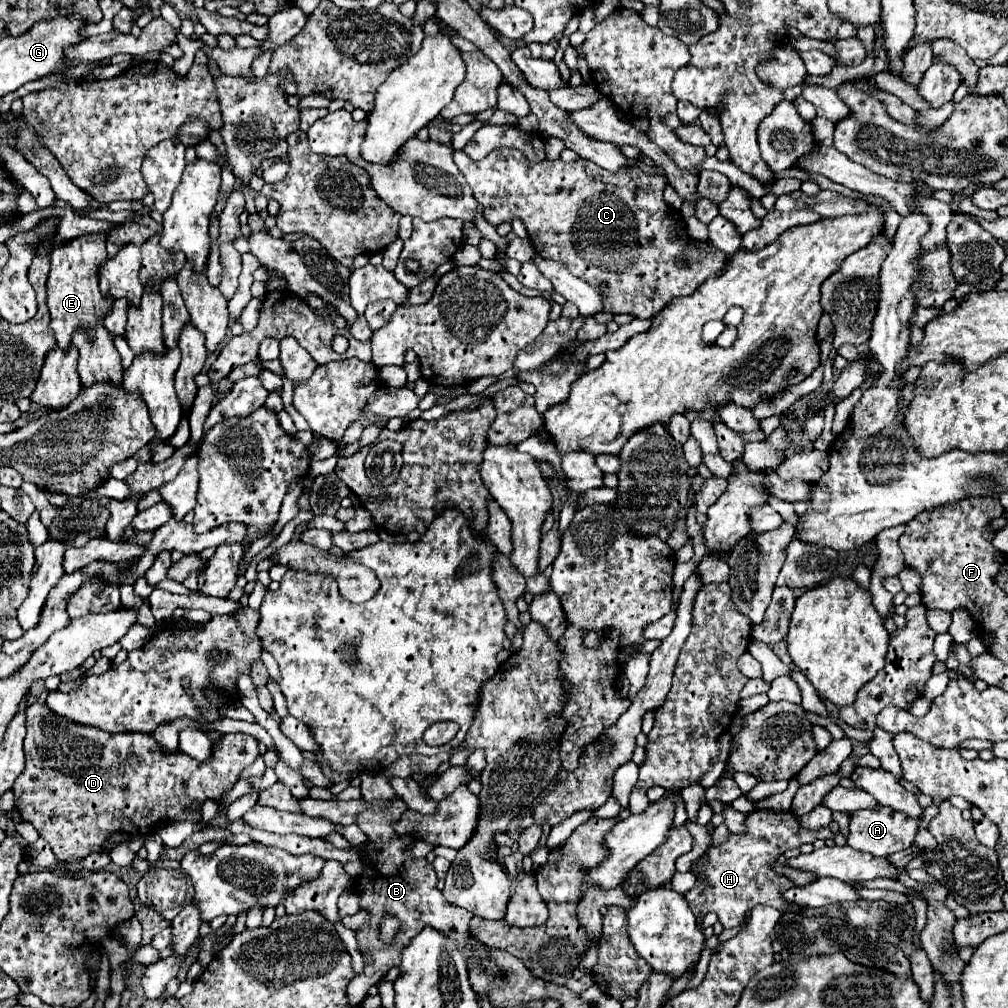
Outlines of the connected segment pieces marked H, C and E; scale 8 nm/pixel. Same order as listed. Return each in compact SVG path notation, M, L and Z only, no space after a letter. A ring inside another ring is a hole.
M751 812L745 820L747 834L731 834L729 840L721 846L711 846L707 850L709 862L703 870L705 880L699 880L693 890L685 892L685 900L689 902L695 916L705 916L707 912L715 912L723 928L735 928L743 922L747 910L757 904L767 904L777 910L783 910L787 902L781 898L781 892L795 886L785 876L773 872L769 866L775 862L779 854L789 848L797 848L807 842L815 842L817 838L833 838L829 826L821 830L805 830L797 824L793 812Z
M501 148L501 150L493 150L487 158L483 158L481 162L473 162L463 150L455 150L455 164L459 166L459 170L463 172L467 184L471 186L473 190L473 196L477 198L477 202L483 206L483 214L487 218L487 222L491 226L499 226L503 222L513 222L515 218L519 218L527 232L529 232L529 238L531 238L531 244L535 246L537 254L543 256L543 258L551 258L551 260L557 260L557 262L563 262L569 272L573 276L579 276L581 280L589 282L589 286L597 286L597 290L601 290L601 294L605 294L605 310L607 314L631 314L633 318L641 318L641 320L649 320L653 318L665 304L669 304L673 298L679 298L679 296L689 296L693 294L709 276L715 276L721 272L721 268L725 266L725 260L727 256L721 254L721 250L717 250L717 246L713 246L713 242L705 240L705 242L699 242L699 240L693 240L689 234L687 234L687 226L685 226L685 220L681 216L679 210L671 208L665 200L663 200L663 190L667 186L667 180L663 176L651 176L651 174L645 174L641 168L629 168L629 170L621 170L621 172L607 172L607 170L597 166L593 162L585 159L578 159L577 161L565 163L563 160L543 160L543 162L529 162L519 150L513 150L513 148ZM679 256L685 256L685 264L677 262Z
M93 232L63 242L51 252L51 270L47 280L47 306L51 312L51 330L61 348L67 348L71 342L71 334L79 326L93 328L97 320L101 320L109 308L111 298L105 298L97 284L97 266L105 260L105 234Z

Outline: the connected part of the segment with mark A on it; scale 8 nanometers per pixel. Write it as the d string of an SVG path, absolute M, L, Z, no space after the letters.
M877 806L877 810L855 810L849 814L849 834L847 844L855 850L865 850L873 856L889 856L893 852L905 850L913 844L913 838L917 834L919 820L909 818L907 814L901 814L899 810L885 810L885 806Z

